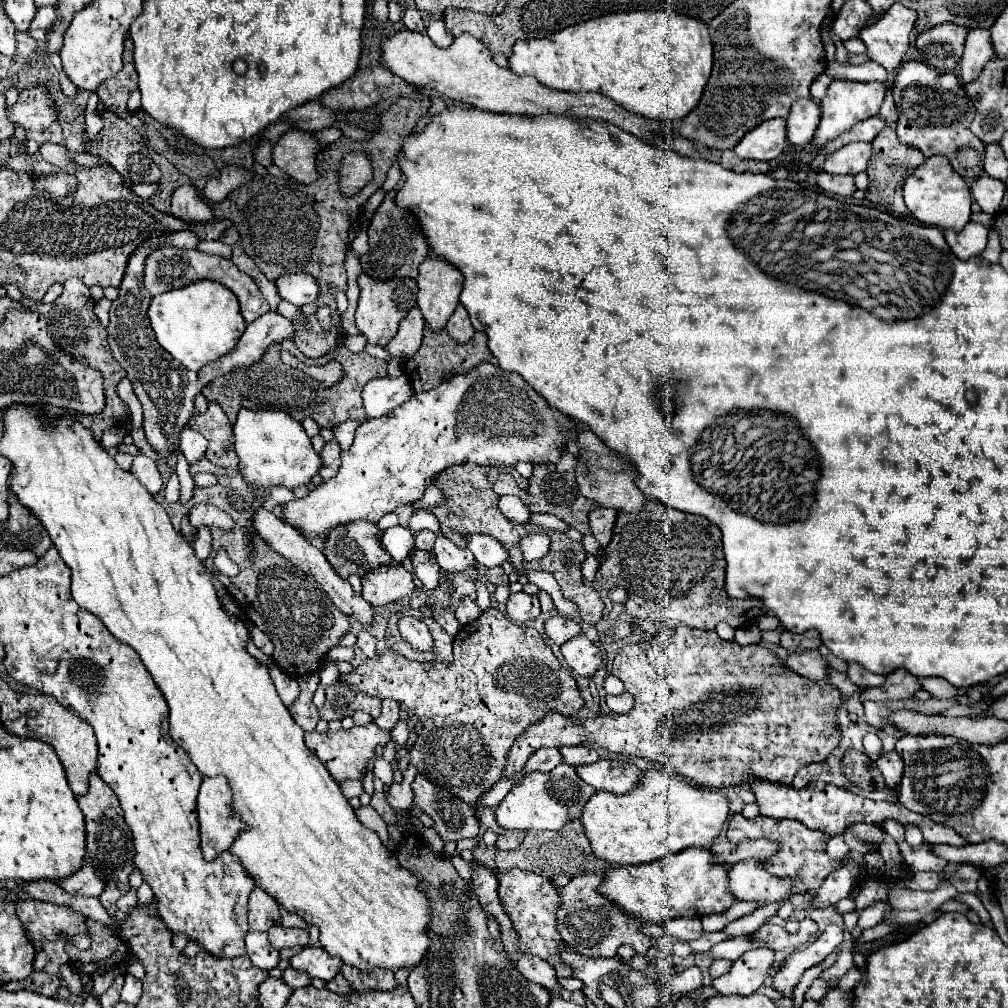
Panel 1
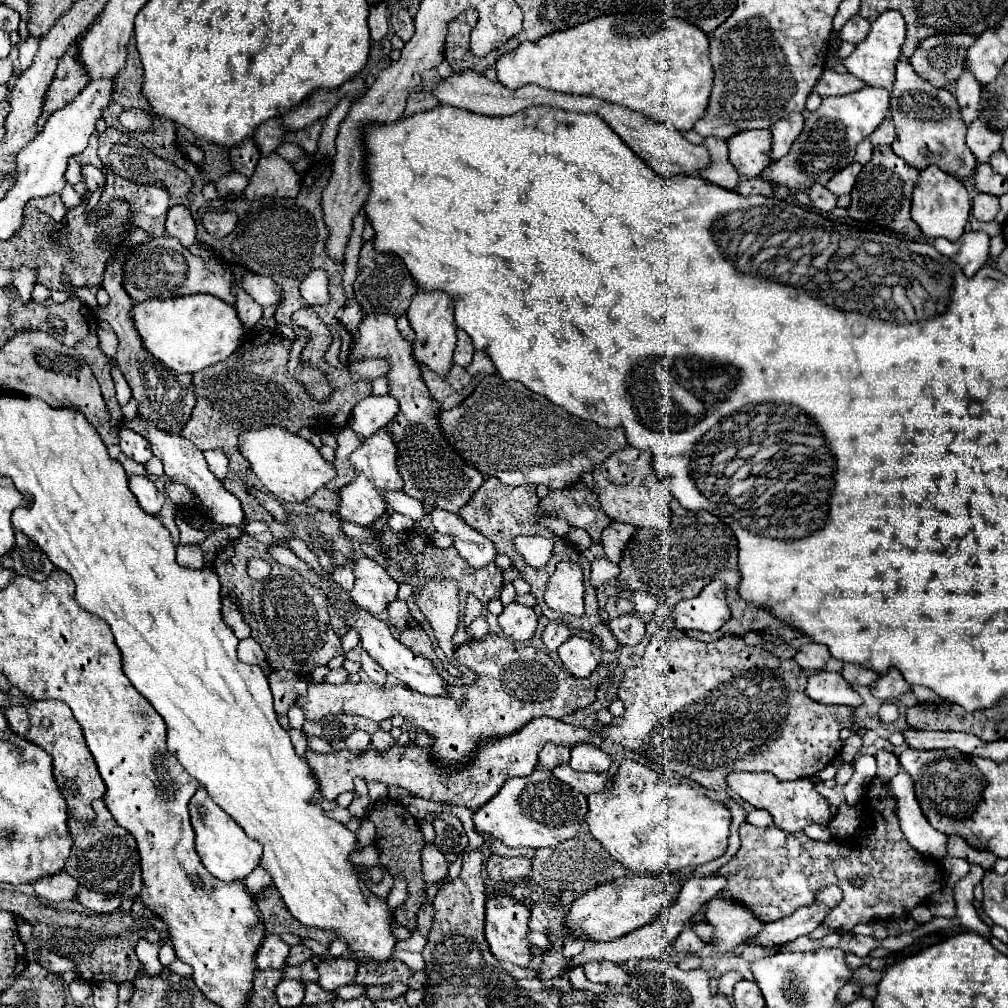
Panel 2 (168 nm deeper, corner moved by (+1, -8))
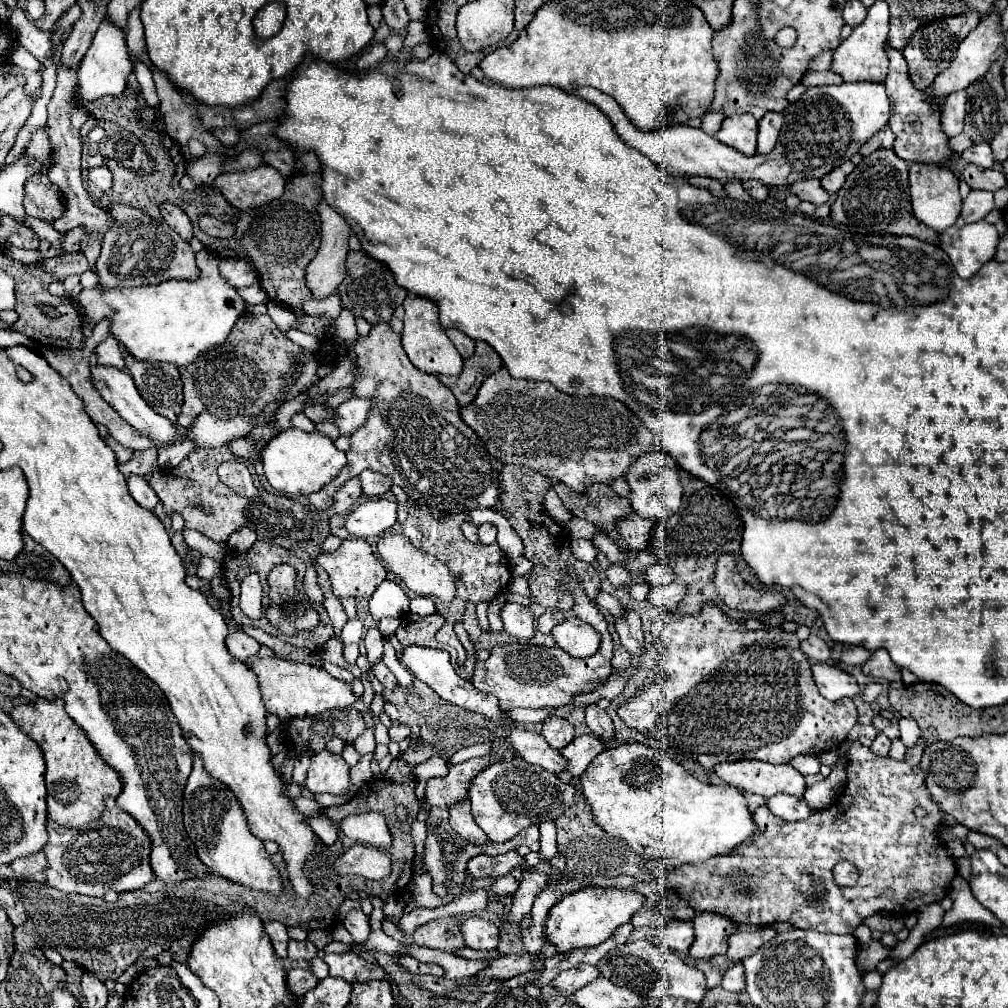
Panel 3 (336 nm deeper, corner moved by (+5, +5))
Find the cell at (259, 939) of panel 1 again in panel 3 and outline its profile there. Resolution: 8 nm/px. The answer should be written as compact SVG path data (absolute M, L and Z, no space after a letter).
M270 921L270 923L264 925L264 931L268 933L276 955L284 959L284 957L286 957L286 945L288 945L288 939L290 939L286 927L284 927L282 923L278 923L278 921Z

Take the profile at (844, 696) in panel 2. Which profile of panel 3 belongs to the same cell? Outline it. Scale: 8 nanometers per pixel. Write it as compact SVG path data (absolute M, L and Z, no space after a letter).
M826 663L812 665L812 673L814 673L814 681L816 681L822 697L826 697L830 701L854 697L860 693L856 679L850 673L844 673L842 669L838 669L834 665L826 665Z

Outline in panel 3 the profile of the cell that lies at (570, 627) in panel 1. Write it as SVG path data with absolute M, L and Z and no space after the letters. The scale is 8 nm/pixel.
M548 609L546 613L542 613L542 615L538 617L538 621L536 621L536 629L542 631L544 635L548 635L548 633L552 631L552 627L556 627L556 625L562 623L562 621L564 621L564 615L562 615L560 611L552 611L552 609Z

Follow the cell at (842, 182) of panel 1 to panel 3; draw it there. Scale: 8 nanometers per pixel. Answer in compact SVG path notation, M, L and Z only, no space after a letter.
M804 179L804 181L792 183L788 187L788 193L794 193L800 201L810 201L814 205L822 205L822 203L830 201L830 195L826 195L826 191L820 187L818 179Z

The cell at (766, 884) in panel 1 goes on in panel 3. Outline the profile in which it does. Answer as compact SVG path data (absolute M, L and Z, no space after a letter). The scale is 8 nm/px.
M698 913L694 919L694 931L696 939L688 951L688 957L712 959L726 953L726 939L734 931L734 921L714 913Z

